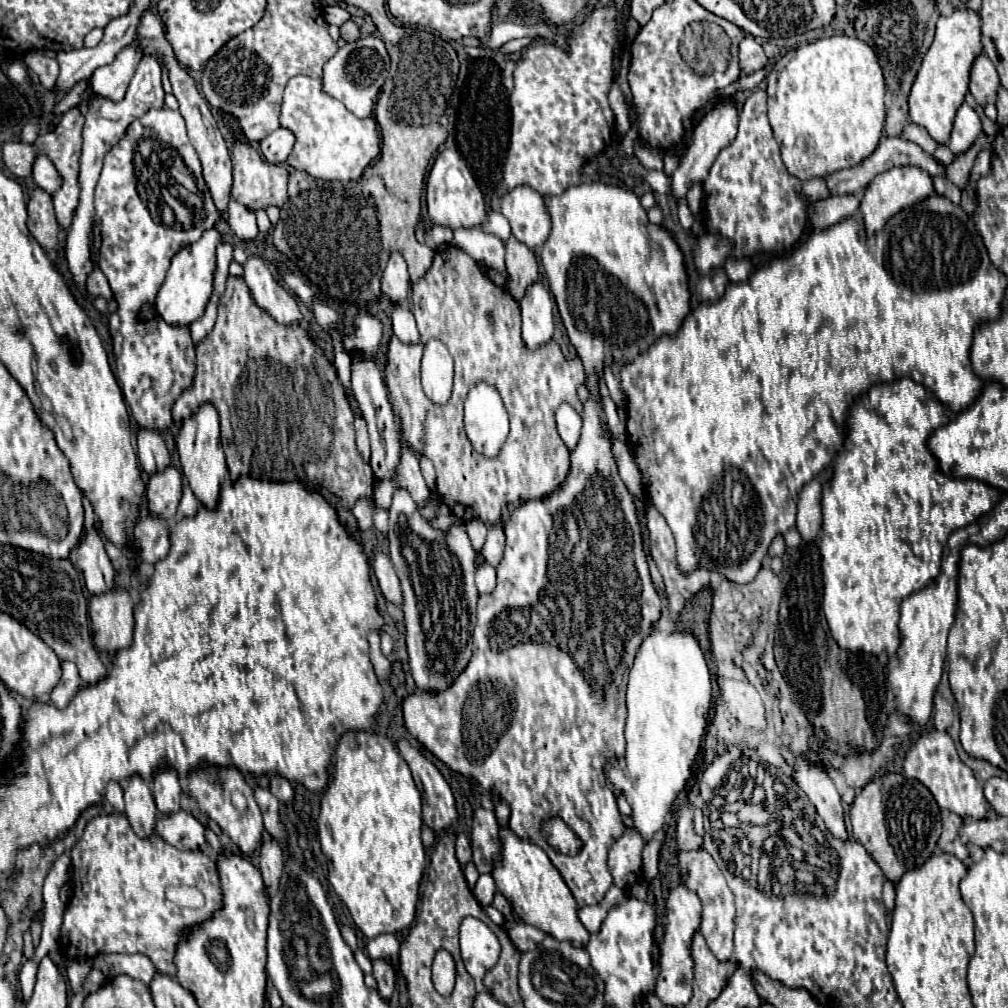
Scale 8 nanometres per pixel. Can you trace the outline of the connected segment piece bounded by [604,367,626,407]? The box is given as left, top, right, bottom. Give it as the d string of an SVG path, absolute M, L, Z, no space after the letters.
M611 367L604 368L604 379L610 396L617 407L625 406L625 394L621 388L619 380L615 377Z

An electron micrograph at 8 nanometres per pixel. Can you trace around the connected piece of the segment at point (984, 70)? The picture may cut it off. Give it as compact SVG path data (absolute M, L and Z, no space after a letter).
M980 54L972 66L970 76L970 94L976 98L980 106L996 104L996 94L1000 88L1000 78L986 54Z

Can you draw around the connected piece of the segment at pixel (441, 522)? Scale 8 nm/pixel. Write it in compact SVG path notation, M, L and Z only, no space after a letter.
M442 506L442 508L444 508L444 510L438 512L436 520L432 520L432 526L438 528L438 530L446 530L448 526L452 526L452 512L450 512L446 506Z

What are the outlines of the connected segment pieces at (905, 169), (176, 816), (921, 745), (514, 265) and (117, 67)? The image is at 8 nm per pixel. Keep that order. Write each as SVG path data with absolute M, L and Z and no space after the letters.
M898 166L894 170L876 174L874 180L864 188L864 194L860 198L858 212L860 212L860 222L862 222L862 240L866 240L870 234L882 230L882 226L888 222L888 218L892 218L894 214L898 214L900 210L904 210L908 206L914 206L916 202L928 198L930 194L934 194L932 176L916 166Z
M178 810L174 814L162 814L156 820L156 830L154 830L162 840L176 848L188 848L196 850L204 844L204 826L188 812Z
M932 728L930 732L920 734L918 740L908 748L902 768L904 768L904 774L908 778L920 780L932 792L932 796L936 798L940 808L946 808L954 814L970 816L970 818L976 818L976 820L996 818L996 812L984 800L982 788L978 786L972 770L964 762L960 762L956 746L946 732L940 732L940 730Z
M510 236L506 242L506 268L508 268L508 292L522 300L526 288L538 280L538 260L534 250L530 250L526 244L518 242L514 236Z
M134 42L118 52L112 64L100 66L92 74L92 92L110 100L122 100L138 62L144 58L142 48Z

